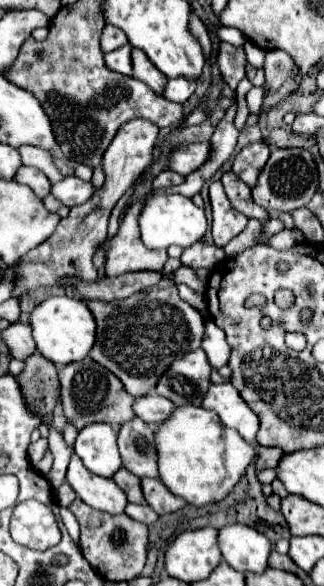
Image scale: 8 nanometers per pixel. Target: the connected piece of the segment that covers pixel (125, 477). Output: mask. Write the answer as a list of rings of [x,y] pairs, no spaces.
[[[121,470],[121,472],[117,472],[117,476],[113,478],[119,486],[121,486],[121,490],[127,494],[127,500],[129,502],[135,502],[135,504],[147,504],[145,502],[145,496],[143,496],[143,490],[141,490],[141,478],[137,478],[137,476],[133,476],[129,470]]]

